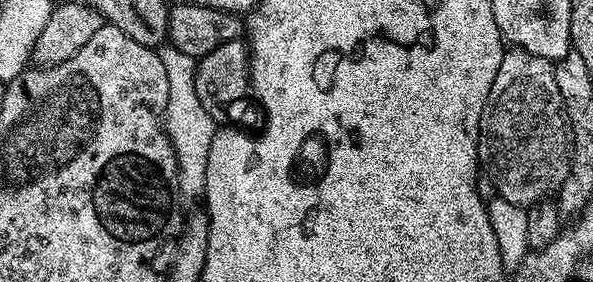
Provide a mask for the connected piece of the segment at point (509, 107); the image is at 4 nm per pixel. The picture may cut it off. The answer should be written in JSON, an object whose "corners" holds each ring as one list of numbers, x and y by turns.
{"corners":[[512,48,505,51,502,58,502,66,498,66,498,74,494,74,494,86,490,86,490,94,486,98,486,106,482,110,480,133,478,134,478,142,476,143,476,159,479,167,483,171,484,168,488,171,486,172,486,176,487,179,492,181,492,186,495,188,495,195,506,202,514,202,514,206,528,210,539,204,540,201,549,199,553,194,559,193,562,182,566,182,566,178,572,169,572,127,568,125,568,115,564,109,562,94,558,90,556,69,553,61,538,58,538,54,524,52,521,48]]}

